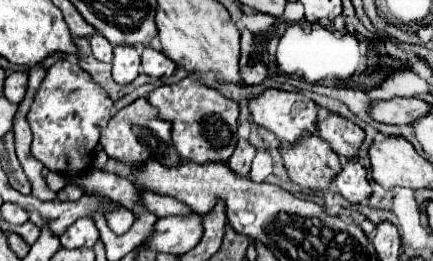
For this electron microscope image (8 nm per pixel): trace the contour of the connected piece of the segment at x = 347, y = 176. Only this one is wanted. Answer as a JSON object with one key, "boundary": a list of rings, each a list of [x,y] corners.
{"boundary":[[[354,159],[344,161],[344,167],[342,167],[340,175],[334,179],[334,185],[340,191],[340,195],[346,201],[350,201],[352,205],[366,203],[366,199],[372,197],[372,187],[370,187],[370,181],[368,181],[368,173]]]}

